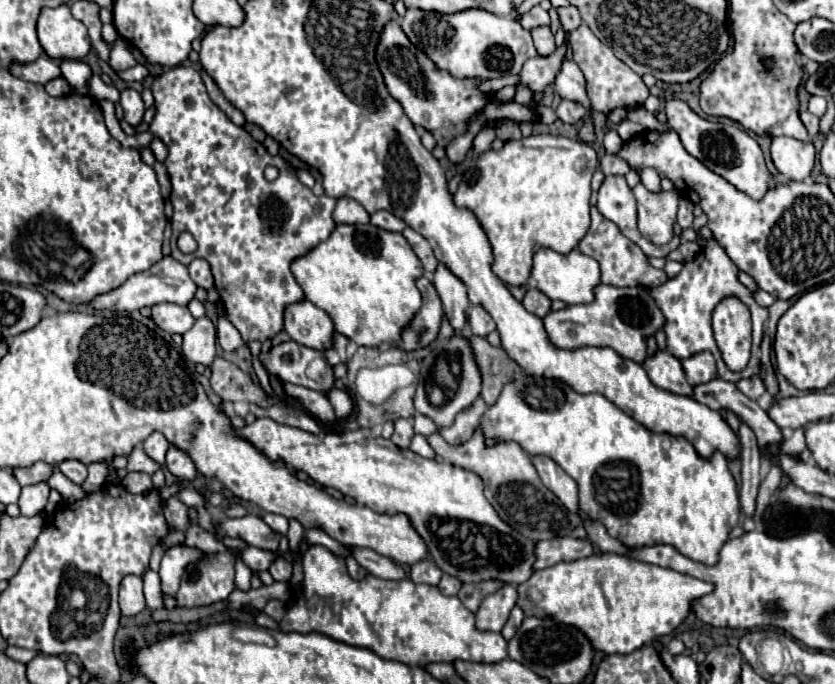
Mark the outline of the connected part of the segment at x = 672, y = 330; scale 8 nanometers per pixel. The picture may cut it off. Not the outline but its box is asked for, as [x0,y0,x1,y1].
[651,240,767,382]

